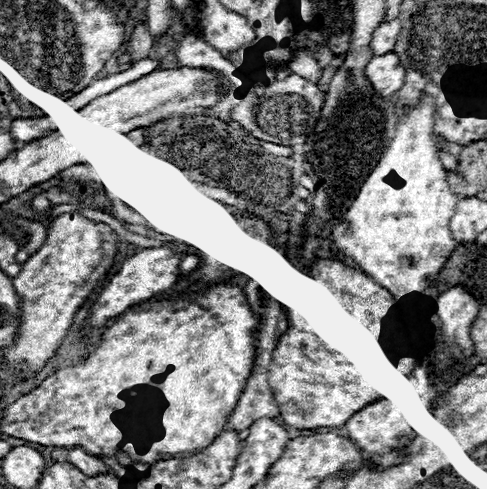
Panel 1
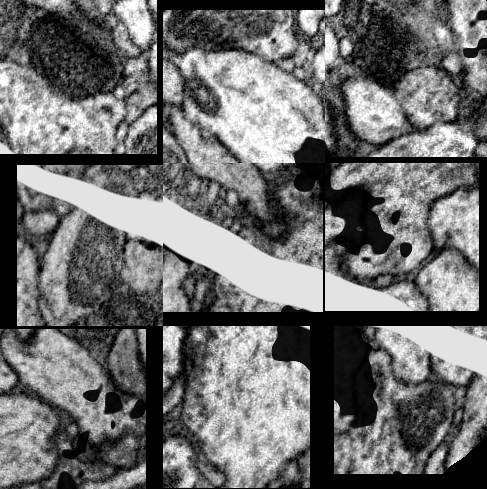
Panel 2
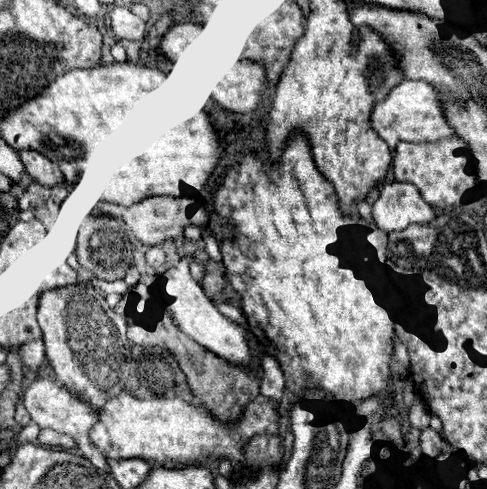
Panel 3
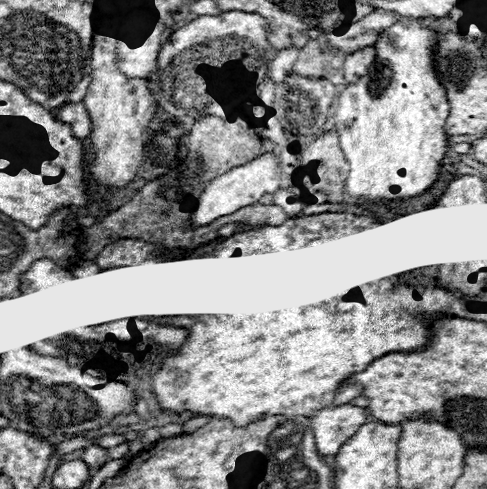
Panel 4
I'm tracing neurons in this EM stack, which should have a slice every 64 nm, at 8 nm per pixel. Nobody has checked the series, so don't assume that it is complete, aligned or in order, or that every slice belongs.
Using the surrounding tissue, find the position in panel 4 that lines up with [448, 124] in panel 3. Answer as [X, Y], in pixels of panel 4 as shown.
[414, 478]

